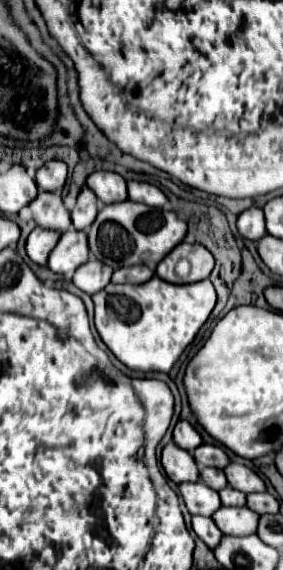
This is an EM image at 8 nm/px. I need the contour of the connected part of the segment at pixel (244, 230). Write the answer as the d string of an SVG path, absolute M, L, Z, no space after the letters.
M251 207L251 209L243 211L243 213L239 215L239 219L237 219L237 229L239 229L239 235L241 235L243 239L249 239L249 241L257 243L263 235L267 235L263 209Z

